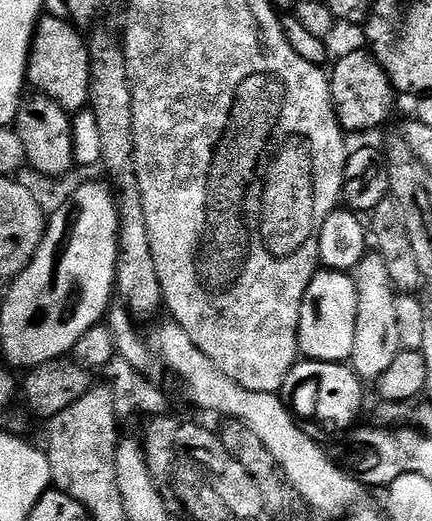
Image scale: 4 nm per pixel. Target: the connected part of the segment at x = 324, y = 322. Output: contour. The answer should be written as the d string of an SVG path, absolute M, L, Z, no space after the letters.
M319 270L315 272L312 282L308 286L308 290L304 294L302 299L302 309L300 310L300 326L298 327L298 346L301 355L307 360L322 360L325 364L333 364L335 366L341 365L340 362L349 361L352 350L354 349L354 343L356 342L356 286L354 285L353 275L345 272L334 272L327 270Z

